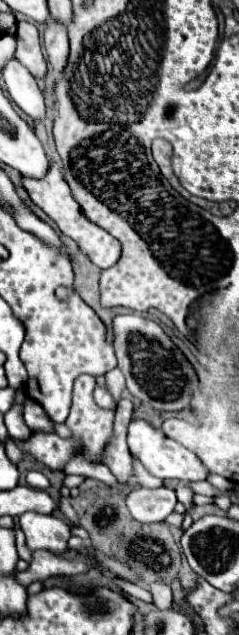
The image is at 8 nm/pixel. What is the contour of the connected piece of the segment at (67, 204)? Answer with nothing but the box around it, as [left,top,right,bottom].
[22,161,120,269]

